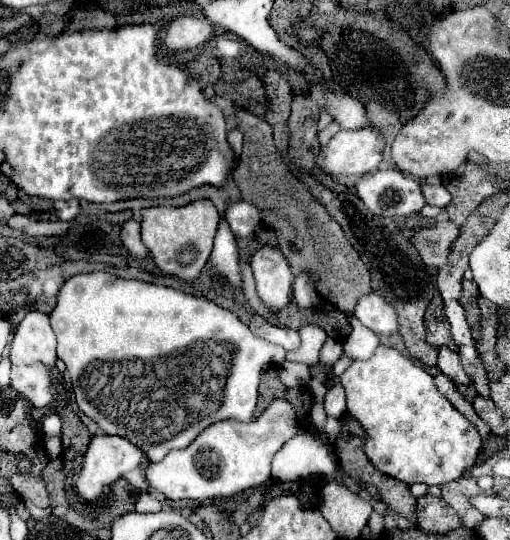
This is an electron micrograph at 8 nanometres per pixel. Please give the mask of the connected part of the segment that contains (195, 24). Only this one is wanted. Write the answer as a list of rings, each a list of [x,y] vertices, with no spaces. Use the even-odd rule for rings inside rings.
[[[181,16],[167,28],[165,46],[169,50],[191,50],[209,42],[213,34],[215,24],[211,20],[201,20],[199,16]]]

